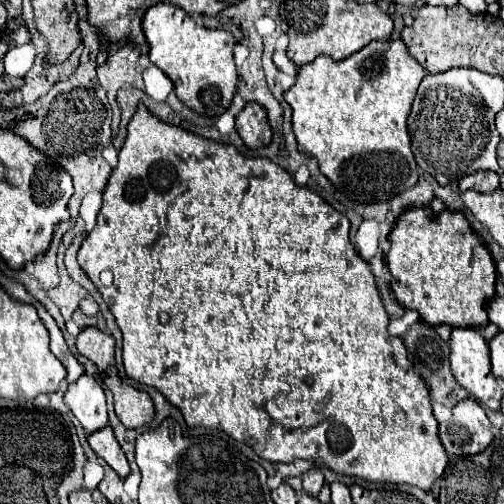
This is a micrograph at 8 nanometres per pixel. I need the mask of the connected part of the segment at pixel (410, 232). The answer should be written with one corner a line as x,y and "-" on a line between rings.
418,207
404,211
394,229
388,235
390,251
386,253
386,265
392,273
390,289
400,305
406,309
414,309
420,317
430,325
450,325
450,327
484,327
488,325
486,307
490,299
496,295
496,265
482,245
468,219
460,211
440,211
434,213
430,207

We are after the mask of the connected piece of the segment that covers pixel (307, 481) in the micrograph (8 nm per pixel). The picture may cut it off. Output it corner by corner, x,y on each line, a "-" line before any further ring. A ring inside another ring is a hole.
310,469
302,475
302,481
304,481
304,491
316,497
324,485
324,475
320,469

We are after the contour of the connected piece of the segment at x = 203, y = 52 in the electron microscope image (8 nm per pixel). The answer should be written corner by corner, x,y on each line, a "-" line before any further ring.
170,3
150,7
142,27
150,45
148,57
172,79
178,99
200,115
222,115
230,107
238,85
238,71
232,57
238,43
236,37
222,29
206,29
194,23
184,9

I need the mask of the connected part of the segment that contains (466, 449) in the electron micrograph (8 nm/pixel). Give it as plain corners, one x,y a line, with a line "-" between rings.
464,399
452,409
452,419
440,423
440,441
450,455
476,455
492,443
490,421
474,399

